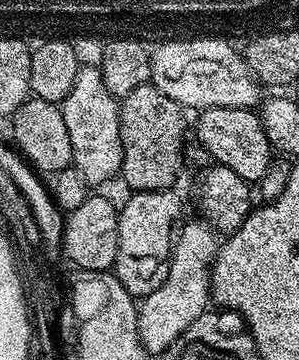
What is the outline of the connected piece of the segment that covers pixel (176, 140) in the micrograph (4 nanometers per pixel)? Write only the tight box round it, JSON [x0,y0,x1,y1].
[120,83,186,191]

